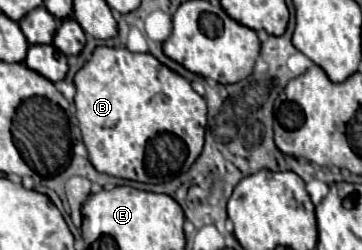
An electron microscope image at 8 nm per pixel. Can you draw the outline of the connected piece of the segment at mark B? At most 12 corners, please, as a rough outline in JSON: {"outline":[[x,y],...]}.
{"outline":[[152,54],[74,76],[98,172],[162,184],[202,154],[206,102]]}

